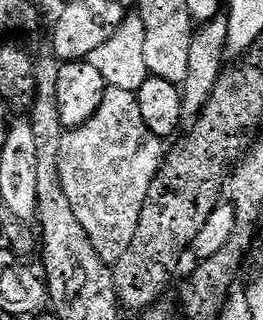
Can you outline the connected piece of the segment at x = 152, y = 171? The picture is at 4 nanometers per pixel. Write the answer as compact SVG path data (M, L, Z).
M111 87L106 89L100 110L81 127L67 131L62 139L60 182L103 265L117 264L136 238L144 202L168 155L162 144L163 137L148 130L137 95Z

